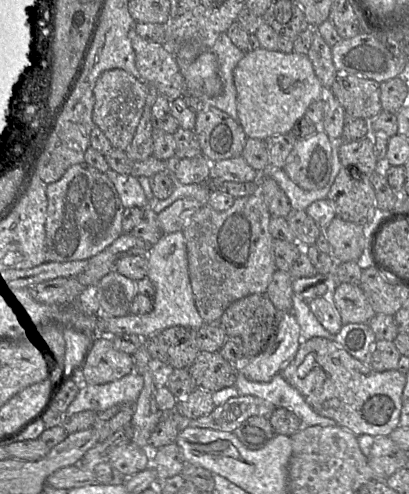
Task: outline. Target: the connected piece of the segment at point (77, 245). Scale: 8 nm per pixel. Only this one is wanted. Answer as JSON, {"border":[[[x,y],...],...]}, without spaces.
{"border":[[[86,162],[69,167],[58,181],[48,184],[47,198],[46,262],[88,260],[105,250],[123,233],[122,217],[125,208],[119,193],[106,173]]]}

